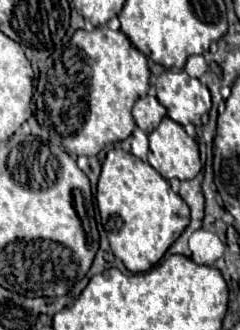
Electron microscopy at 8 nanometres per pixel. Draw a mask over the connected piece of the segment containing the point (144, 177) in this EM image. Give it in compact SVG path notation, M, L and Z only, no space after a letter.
M119 146L111 148L103 162L103 170L101 170L99 184L97 184L97 206L99 206L101 222L107 232L113 254L131 272L151 270L165 256L167 248L181 236L181 232L189 224L189 206L185 204L185 200L181 200L179 194L175 194L171 190L169 182L165 178L161 178L161 174L157 170L153 170L147 162L121 150Z

